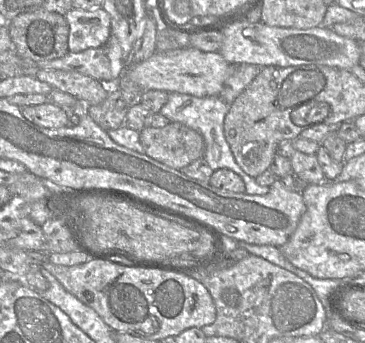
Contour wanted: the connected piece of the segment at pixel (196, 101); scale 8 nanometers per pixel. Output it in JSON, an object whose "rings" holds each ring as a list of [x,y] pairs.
{"rings":[[[169,93],[167,103],[161,108],[160,114],[170,122],[181,123],[202,135],[205,143],[203,159],[214,171],[218,169],[230,169],[238,174],[245,183],[245,193],[250,195],[266,195],[270,187],[259,185],[255,178],[246,174],[235,161],[229,144],[224,135],[224,120],[229,111],[229,106],[220,96],[196,97],[188,94]]]}

